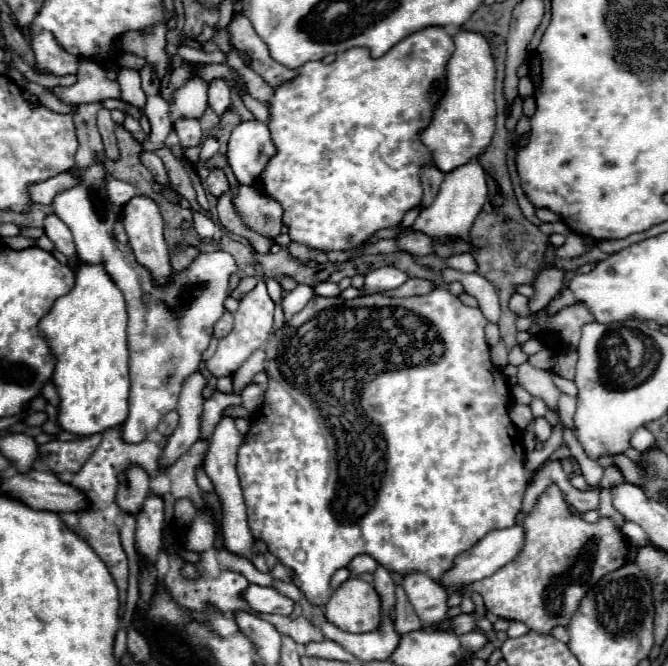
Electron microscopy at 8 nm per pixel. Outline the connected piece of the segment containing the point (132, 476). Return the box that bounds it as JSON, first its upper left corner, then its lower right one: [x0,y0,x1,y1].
[116,465,150,513]

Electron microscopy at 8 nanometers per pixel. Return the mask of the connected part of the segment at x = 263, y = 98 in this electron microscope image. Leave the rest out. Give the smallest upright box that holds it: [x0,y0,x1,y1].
[228,49,274,107]

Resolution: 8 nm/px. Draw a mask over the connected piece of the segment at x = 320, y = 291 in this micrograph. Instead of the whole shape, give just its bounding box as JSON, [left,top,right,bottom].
[314,281,342,297]

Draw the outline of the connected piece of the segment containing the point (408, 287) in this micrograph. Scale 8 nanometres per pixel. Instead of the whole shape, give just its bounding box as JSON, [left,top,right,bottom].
[382,277,436,297]

